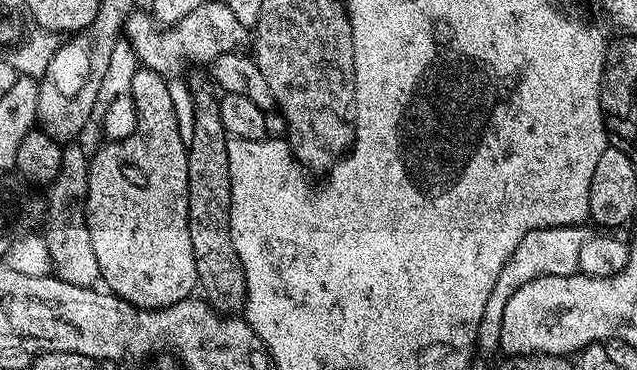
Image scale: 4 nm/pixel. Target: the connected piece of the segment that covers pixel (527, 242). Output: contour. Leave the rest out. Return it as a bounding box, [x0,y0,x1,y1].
[477,226,587,352]

